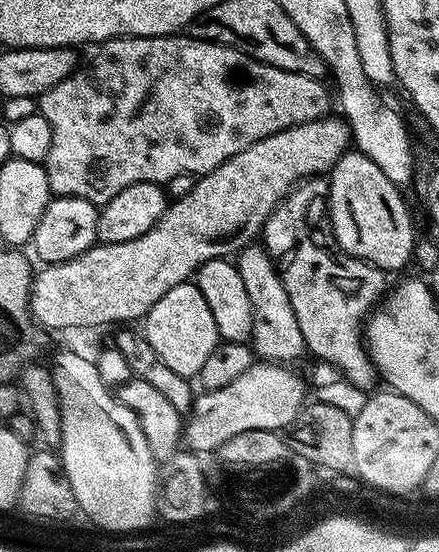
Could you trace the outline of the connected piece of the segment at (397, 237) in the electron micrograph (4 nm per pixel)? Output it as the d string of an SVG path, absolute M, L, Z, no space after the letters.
M348 150L328 173L330 221L335 245L345 255L367 260L387 274L411 263L416 235L399 185L388 182L384 170L357 150Z

